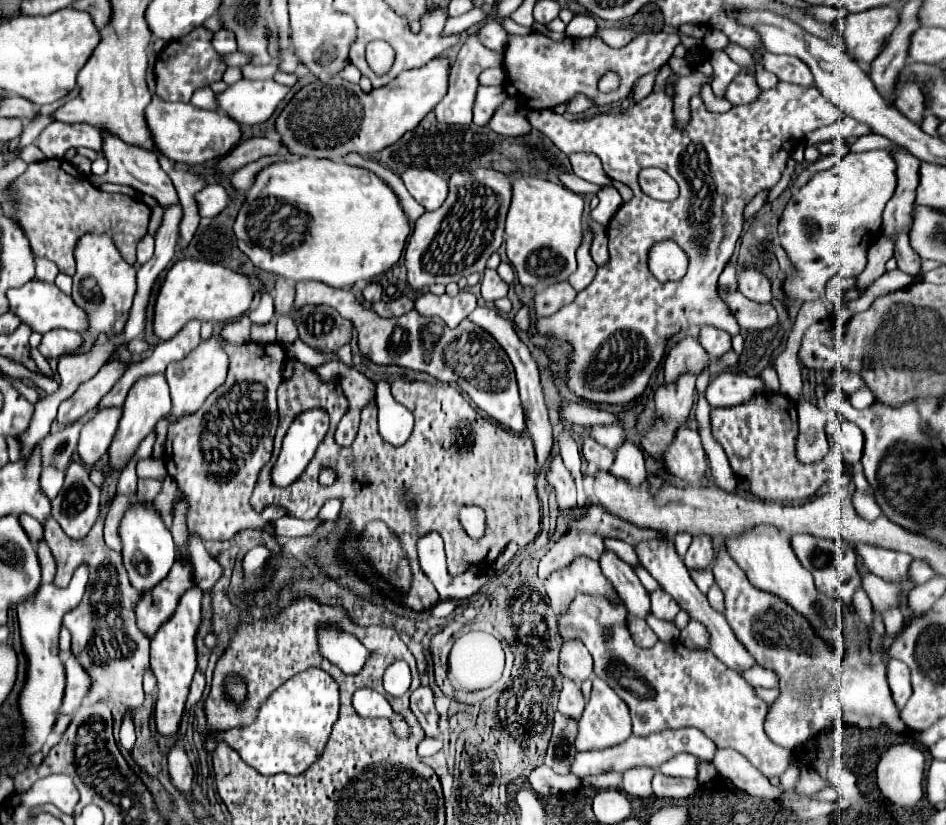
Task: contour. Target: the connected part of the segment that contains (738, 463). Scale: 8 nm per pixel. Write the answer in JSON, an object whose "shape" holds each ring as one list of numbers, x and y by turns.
{"shape":[[766,391,756,395,752,401,736,407,712,409,710,425,712,437,722,445,734,475,750,483,748,493,752,493,756,499,764,501,806,499,814,495,828,477,836,477,842,471,842,455,832,441,830,453,822,461,814,465,798,463,798,459,794,457,794,443,798,435,796,403,782,393]]}

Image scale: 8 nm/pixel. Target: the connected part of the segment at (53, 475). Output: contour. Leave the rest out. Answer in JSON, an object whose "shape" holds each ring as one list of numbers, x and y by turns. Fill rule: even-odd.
{"shape":[[46,467,40,475,40,487,44,491,44,495,52,501,58,493,60,493,60,487,64,483,64,473,54,469,54,467]]}

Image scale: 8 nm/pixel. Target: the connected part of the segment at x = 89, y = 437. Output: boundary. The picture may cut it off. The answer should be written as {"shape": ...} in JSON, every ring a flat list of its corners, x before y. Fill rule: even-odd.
{"shape":[[116,407,102,409,82,427,80,439,78,439,78,455,86,467,96,465,104,457,118,429,120,415,122,415,122,409,116,409]]}

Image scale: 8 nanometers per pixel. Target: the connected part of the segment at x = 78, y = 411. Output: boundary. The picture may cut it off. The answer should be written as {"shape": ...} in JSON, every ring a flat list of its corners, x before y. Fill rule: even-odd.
{"shape":[[118,361,104,365,90,381,82,383,78,391,60,405,56,421,60,425,70,425,80,417,84,417,86,411,96,409,98,401,112,389,112,385,122,377,124,371,126,371,124,363,118,363]]}

